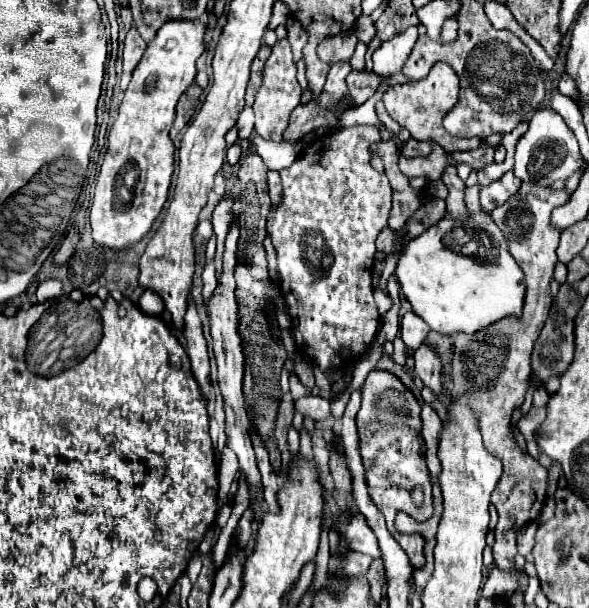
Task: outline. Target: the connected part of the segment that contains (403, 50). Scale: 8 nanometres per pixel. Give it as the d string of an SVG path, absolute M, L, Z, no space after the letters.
M411 27L403 33L399 33L399 37L393 37L391 41L385 41L381 45L381 49L377 49L373 53L373 71L379 75L385 75L385 81L391 75L399 73L411 53L415 41L417 41L417 27Z

